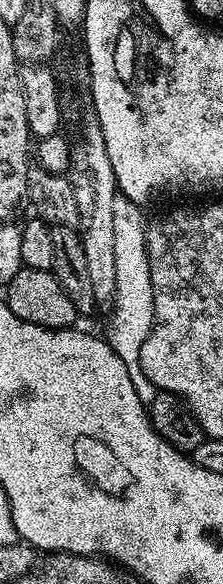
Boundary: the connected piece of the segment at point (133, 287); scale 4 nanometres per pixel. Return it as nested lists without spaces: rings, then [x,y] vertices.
[[[118,195],[114,199],[114,264],[116,264],[118,279],[114,279],[116,290],[114,291],[114,303],[110,314],[112,322],[108,325],[106,340],[108,346],[118,355],[118,359],[122,359],[122,363],[126,363],[126,371],[130,371],[134,391],[138,395],[138,399],[147,407],[156,398],[158,390],[154,387],[154,383],[150,383],[150,379],[146,379],[146,375],[140,366],[142,343],[146,343],[146,335],[150,335],[152,320],[154,319],[154,287],[150,283],[150,263],[148,262],[148,248],[146,247],[146,217],[140,213],[143,213],[141,208],[136,206],[133,201],[128,200],[127,197]]]

